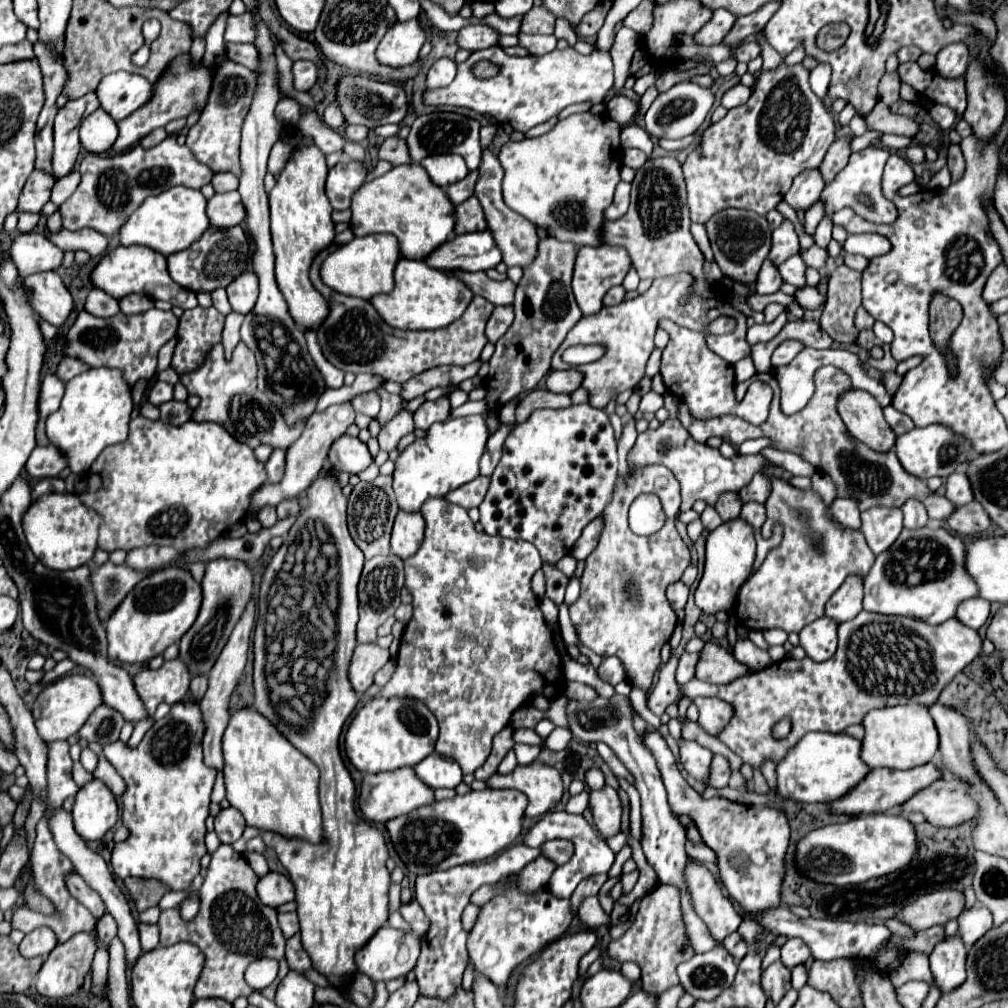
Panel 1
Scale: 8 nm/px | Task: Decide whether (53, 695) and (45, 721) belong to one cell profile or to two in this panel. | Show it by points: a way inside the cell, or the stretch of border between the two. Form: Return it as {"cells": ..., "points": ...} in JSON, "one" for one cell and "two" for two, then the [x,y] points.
{"cells":"one","points":[[54,710]]}

